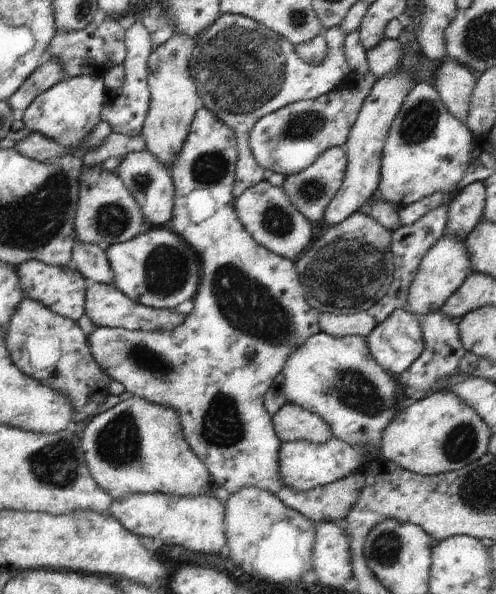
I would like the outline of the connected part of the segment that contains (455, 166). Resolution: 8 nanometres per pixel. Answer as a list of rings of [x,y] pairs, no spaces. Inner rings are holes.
[[[418,81],[392,121],[381,156],[380,184],[364,207],[374,200],[408,206],[437,192],[454,193],[472,162],[474,148],[473,132],[446,108],[431,82]]]

